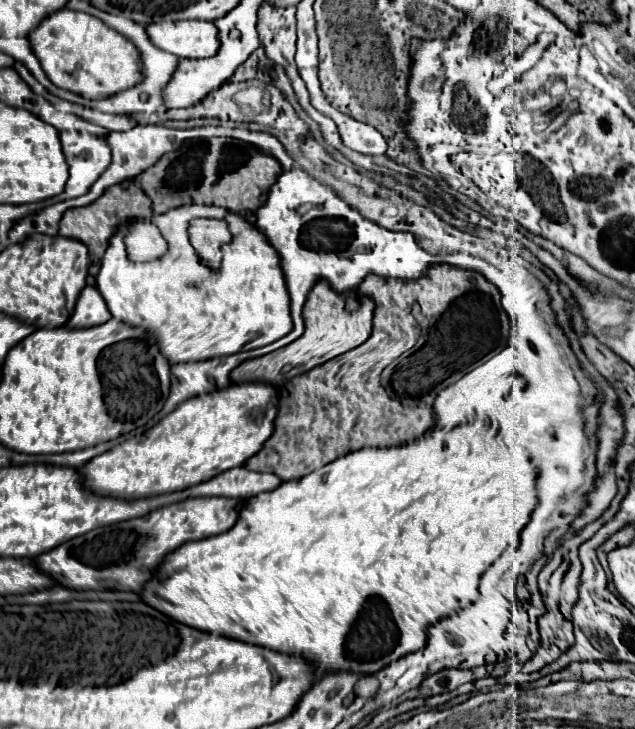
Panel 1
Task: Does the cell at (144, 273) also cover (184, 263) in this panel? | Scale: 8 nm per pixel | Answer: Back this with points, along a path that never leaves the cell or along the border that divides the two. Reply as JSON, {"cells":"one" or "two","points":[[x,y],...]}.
{"cells":"one","points":[[162,281]]}

